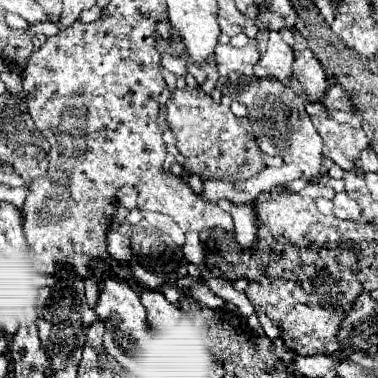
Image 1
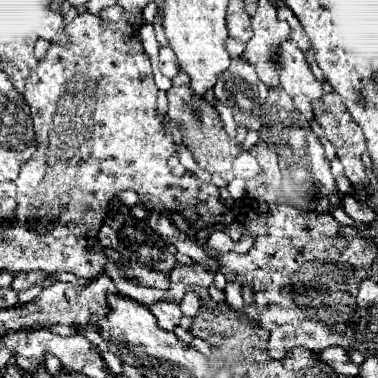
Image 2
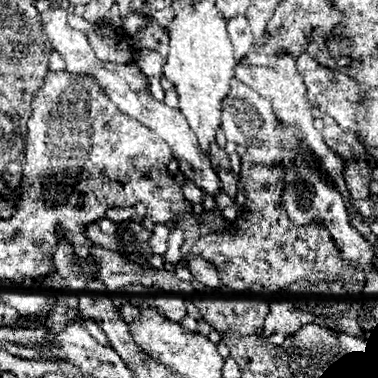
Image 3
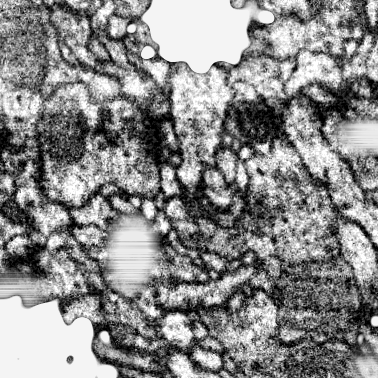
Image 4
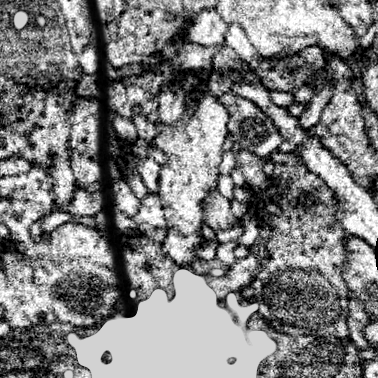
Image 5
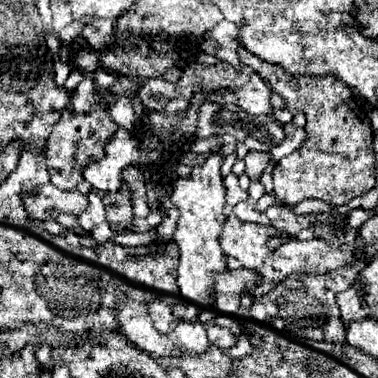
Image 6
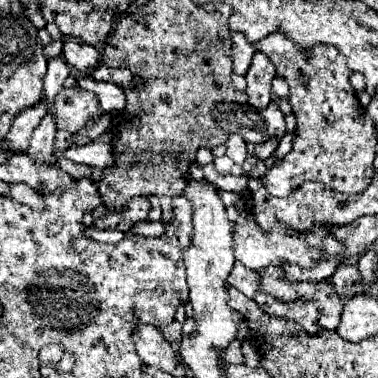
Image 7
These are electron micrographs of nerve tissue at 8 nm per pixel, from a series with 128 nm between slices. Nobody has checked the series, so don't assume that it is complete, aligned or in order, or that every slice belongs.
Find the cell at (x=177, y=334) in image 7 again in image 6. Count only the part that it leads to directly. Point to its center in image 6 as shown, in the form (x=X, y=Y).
(x=163, y=319)

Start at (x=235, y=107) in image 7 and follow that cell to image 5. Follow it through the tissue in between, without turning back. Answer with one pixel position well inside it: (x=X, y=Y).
(x=256, y=133)

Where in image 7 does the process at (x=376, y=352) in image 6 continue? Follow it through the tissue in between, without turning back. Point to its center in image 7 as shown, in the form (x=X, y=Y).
(x=363, y=318)

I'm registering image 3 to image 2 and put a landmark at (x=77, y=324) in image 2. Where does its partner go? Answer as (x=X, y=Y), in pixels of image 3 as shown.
(x=76, y=310)

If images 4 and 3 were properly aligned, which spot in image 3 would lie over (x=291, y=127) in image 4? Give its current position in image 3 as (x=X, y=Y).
(x=292, y=135)

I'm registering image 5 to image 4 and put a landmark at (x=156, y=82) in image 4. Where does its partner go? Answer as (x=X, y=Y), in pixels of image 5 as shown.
(x=139, y=85)

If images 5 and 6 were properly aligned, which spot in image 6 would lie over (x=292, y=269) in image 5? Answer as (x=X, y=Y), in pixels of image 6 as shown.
(x=299, y=276)

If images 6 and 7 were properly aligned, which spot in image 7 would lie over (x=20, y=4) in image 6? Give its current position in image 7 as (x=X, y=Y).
(x=21, y=0)

